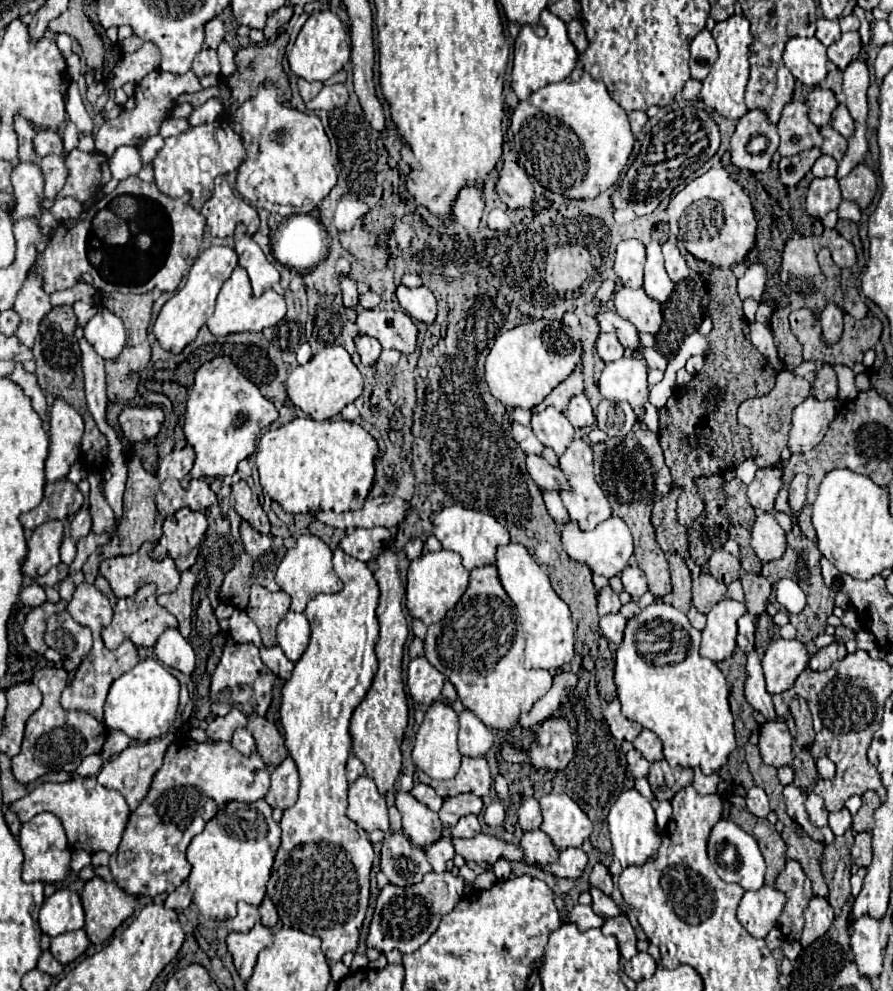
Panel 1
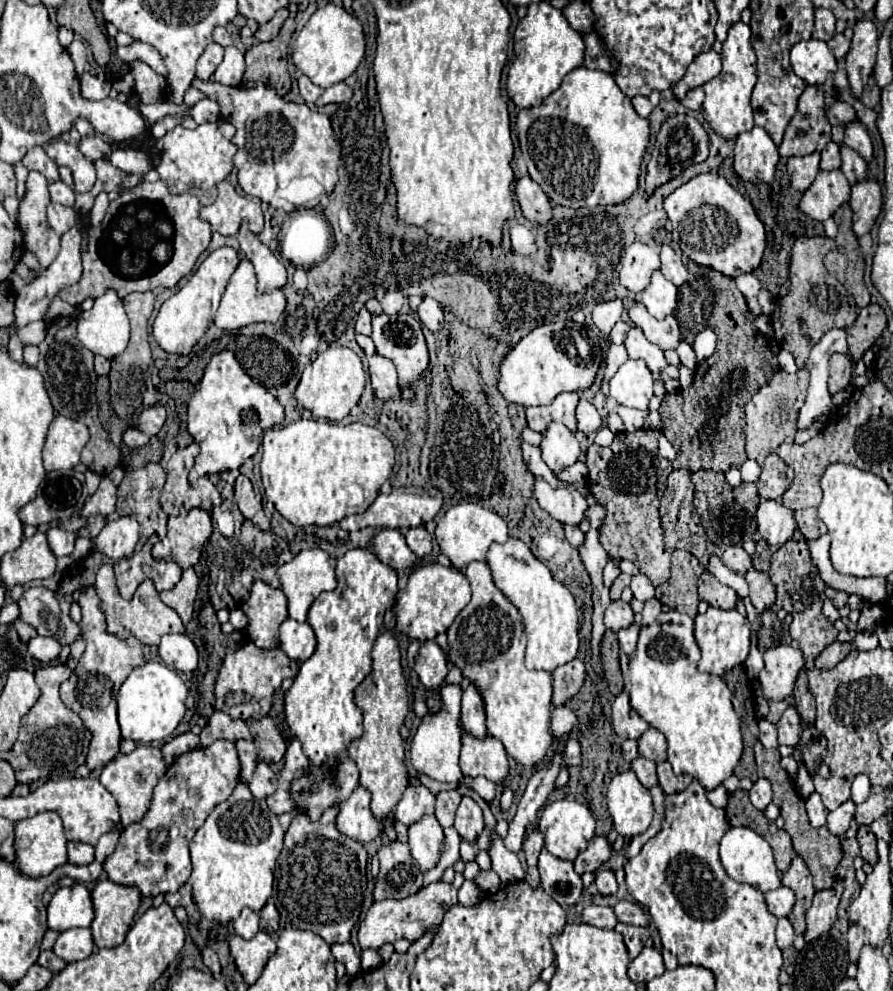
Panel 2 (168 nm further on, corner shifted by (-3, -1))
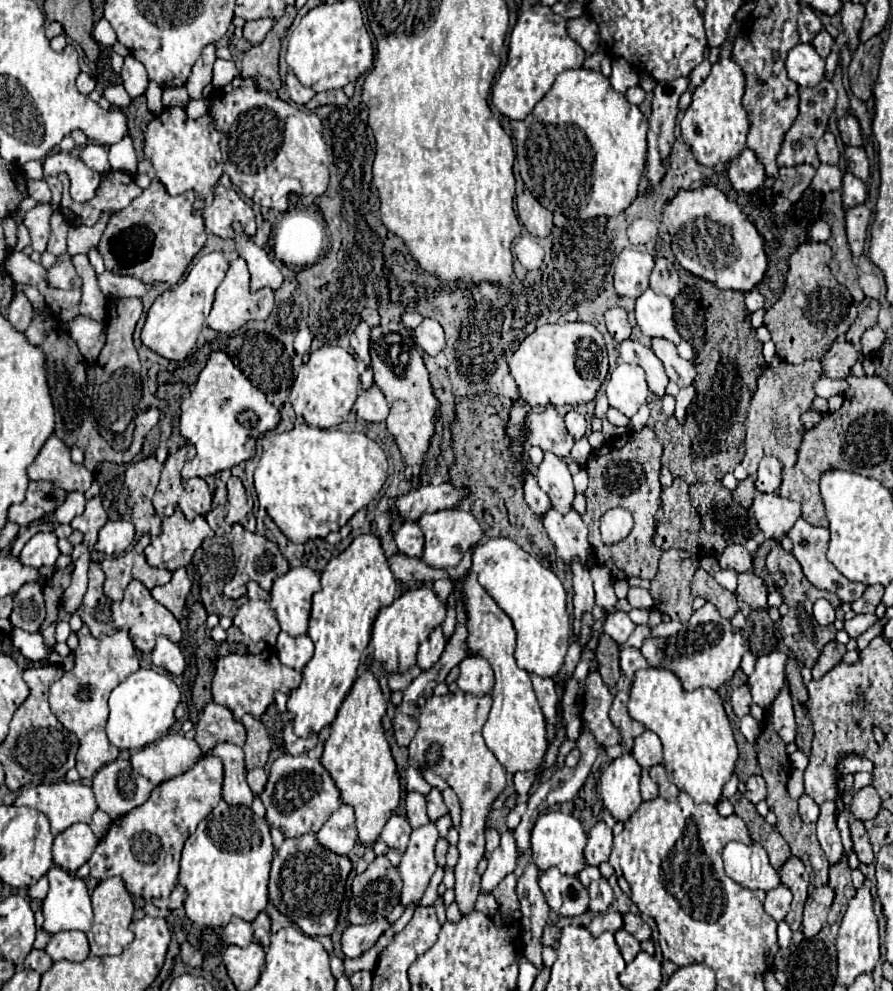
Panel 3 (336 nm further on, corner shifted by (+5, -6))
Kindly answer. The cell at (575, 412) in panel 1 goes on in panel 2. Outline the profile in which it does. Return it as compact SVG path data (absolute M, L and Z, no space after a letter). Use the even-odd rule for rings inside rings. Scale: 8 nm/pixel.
M580 399L576 407L576 419L578 419L578 431L598 431L602 425L602 417L598 415L596 407L590 405L586 399Z

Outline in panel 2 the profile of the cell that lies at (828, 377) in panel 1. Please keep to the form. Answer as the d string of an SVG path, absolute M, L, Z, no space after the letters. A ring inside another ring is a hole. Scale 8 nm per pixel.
M834 353L830 357L830 393L846 389L852 379L852 361L846 353Z

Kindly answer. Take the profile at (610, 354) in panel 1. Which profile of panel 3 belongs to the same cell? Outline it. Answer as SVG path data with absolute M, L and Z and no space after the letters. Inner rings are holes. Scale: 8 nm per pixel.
M610 308L604 316L606 316L606 328L608 328L608 332L612 334L612 338L616 342L622 342L630 336L632 328L630 328L628 316L622 308Z

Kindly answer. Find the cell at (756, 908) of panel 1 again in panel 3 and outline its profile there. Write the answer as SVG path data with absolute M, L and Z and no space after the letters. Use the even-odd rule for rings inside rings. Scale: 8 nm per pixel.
M778 886L770 892L766 892L764 900L764 910L776 920L784 920L784 916L790 912L790 902L792 902L792 892L786 886Z

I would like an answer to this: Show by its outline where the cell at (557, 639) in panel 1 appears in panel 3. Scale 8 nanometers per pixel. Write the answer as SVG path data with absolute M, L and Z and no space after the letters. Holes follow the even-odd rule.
M490 538L484 544L476 546L472 554L472 570L478 574L482 588L510 616L516 628L516 664L530 674L552 678L562 668L564 656L570 646L570 616L566 612L566 592L558 576L508 538Z

